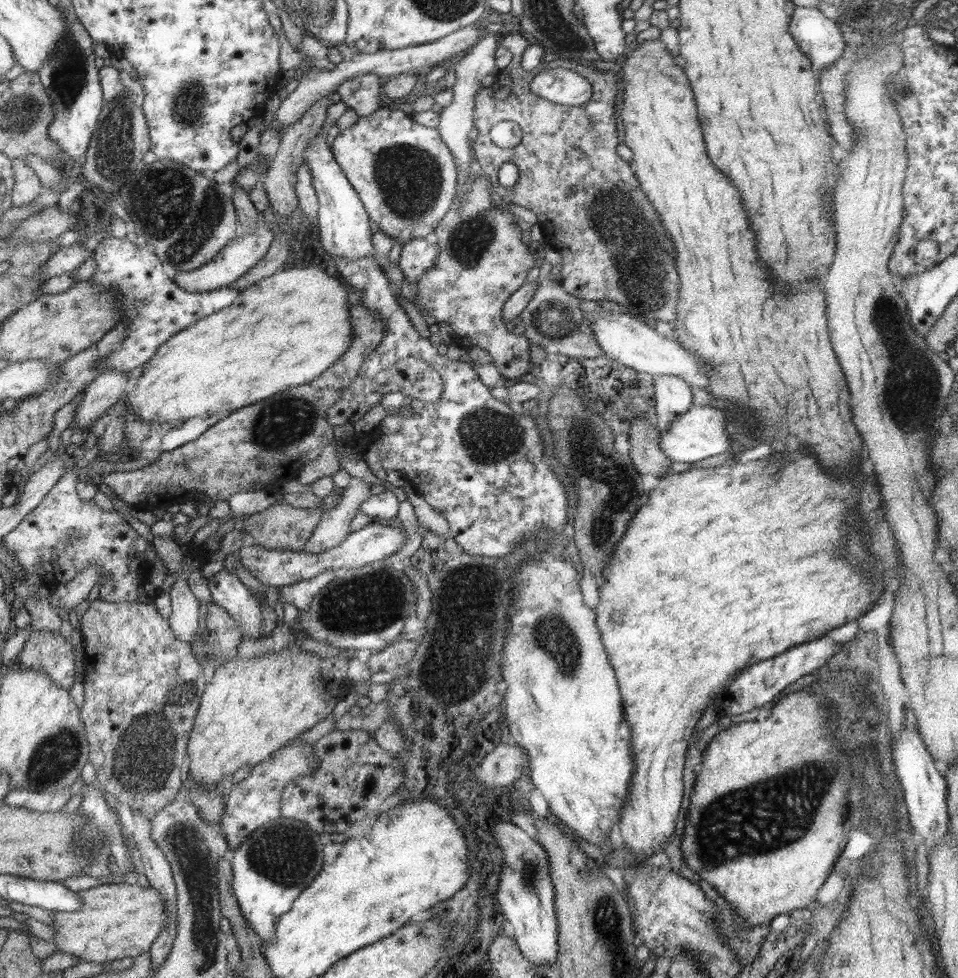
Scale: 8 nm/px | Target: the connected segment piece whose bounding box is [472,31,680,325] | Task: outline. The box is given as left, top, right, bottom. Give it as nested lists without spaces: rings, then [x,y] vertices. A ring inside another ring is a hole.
[[[504,32],[499,44],[512,54],[512,60],[506,68],[496,73],[494,85],[482,87],[475,96],[474,120],[477,139],[474,140],[474,158],[476,164],[488,176],[492,192],[500,195],[504,201],[531,210],[538,219],[538,226],[544,232],[543,243],[561,254],[562,266],[559,283],[565,292],[584,300],[612,300],[626,306],[629,312],[643,318],[652,325],[661,320],[673,324],[676,318],[676,305],[680,296],[680,278],[676,268],[676,251],[669,232],[662,228],[662,221],[640,189],[629,162],[617,154],[620,144],[618,124],[616,124],[616,96],[620,92],[618,82],[621,79],[613,71],[600,72],[588,66],[580,66],[580,74],[592,85],[593,95],[588,102],[580,106],[566,106],[540,98],[530,90],[533,74],[548,67],[539,64],[531,72],[520,65],[524,51],[529,46],[528,39],[520,34]],[[508,86],[510,94],[503,99],[495,97],[495,90]],[[502,121],[516,122],[522,129],[523,137],[514,148],[502,149],[490,140],[489,129]],[[504,163],[512,163],[518,168],[518,182],[512,188],[504,188],[498,180],[498,169]]]

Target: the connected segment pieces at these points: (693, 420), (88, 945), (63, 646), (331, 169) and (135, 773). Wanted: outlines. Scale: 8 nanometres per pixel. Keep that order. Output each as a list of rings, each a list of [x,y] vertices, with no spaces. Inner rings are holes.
[[[693,404],[685,413],[670,423],[666,432],[661,432],[660,450],[663,450],[672,462],[686,462],[686,464],[700,462],[715,454],[722,454],[730,450],[730,442],[732,442],[730,434],[734,433],[728,433],[726,420],[728,420],[726,410]]]
[[[131,880],[104,883],[80,890],[84,908],[76,912],[52,912],[54,944],[64,954],[73,954],[84,962],[112,962],[135,958],[149,952],[152,943],[170,923],[163,895],[151,887],[143,887]]]
[[[38,631],[32,633],[28,642],[24,643],[22,653],[17,656],[15,663],[18,666],[26,667],[26,669],[44,669],[44,673],[48,673],[55,684],[69,692],[75,680],[75,658],[70,640],[64,639],[60,632]]]
[[[320,133],[315,136],[304,152],[304,164],[312,174],[312,184],[318,198],[318,224],[320,227],[320,244],[328,256],[341,256],[344,260],[360,260],[367,256],[376,257],[372,245],[372,228],[370,218],[360,201],[358,194],[350,185],[343,170],[335,162],[326,137]]]
[[[96,599],[90,604],[89,609],[80,618],[80,629],[83,640],[85,659],[83,660],[83,685],[84,685],[84,705],[82,706],[83,724],[86,726],[86,735],[89,740],[89,758],[96,775],[98,786],[106,792],[116,802],[128,804],[131,810],[139,810],[146,818],[151,818],[169,804],[175,804],[175,798],[182,788],[182,764],[186,758],[187,744],[193,730],[192,724],[196,710],[203,699],[202,692],[206,686],[206,676],[202,672],[202,666],[198,663],[198,658],[192,654],[192,644],[188,641],[179,640],[175,630],[170,626],[158,626],[162,624],[162,618],[158,616],[158,608],[153,603],[148,602],[115,602]]]

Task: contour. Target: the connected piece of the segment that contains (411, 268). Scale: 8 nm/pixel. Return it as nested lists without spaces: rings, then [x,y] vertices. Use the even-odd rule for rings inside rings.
[[[413,238],[403,244],[400,259],[405,280],[415,285],[420,277],[433,267],[439,255],[439,246],[428,243],[425,238]]]

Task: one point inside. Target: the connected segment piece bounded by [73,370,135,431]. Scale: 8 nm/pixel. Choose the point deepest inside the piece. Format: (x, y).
(106, 389)

